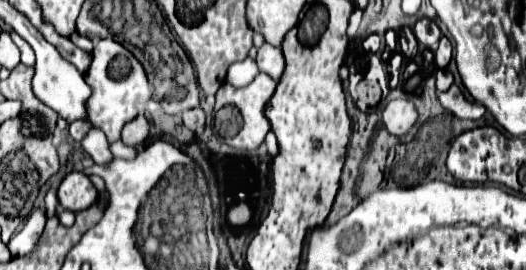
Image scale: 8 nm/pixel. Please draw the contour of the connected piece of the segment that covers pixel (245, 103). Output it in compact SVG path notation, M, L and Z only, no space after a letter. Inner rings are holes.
M259 73L255 81L243 89L225 87L223 83L223 87L217 91L215 109L221 109L223 105L233 105L243 117L243 129L237 135L237 145L241 149L257 149L271 129L269 121L263 115L263 109L275 91L275 85L277 83L271 81L269 75Z

